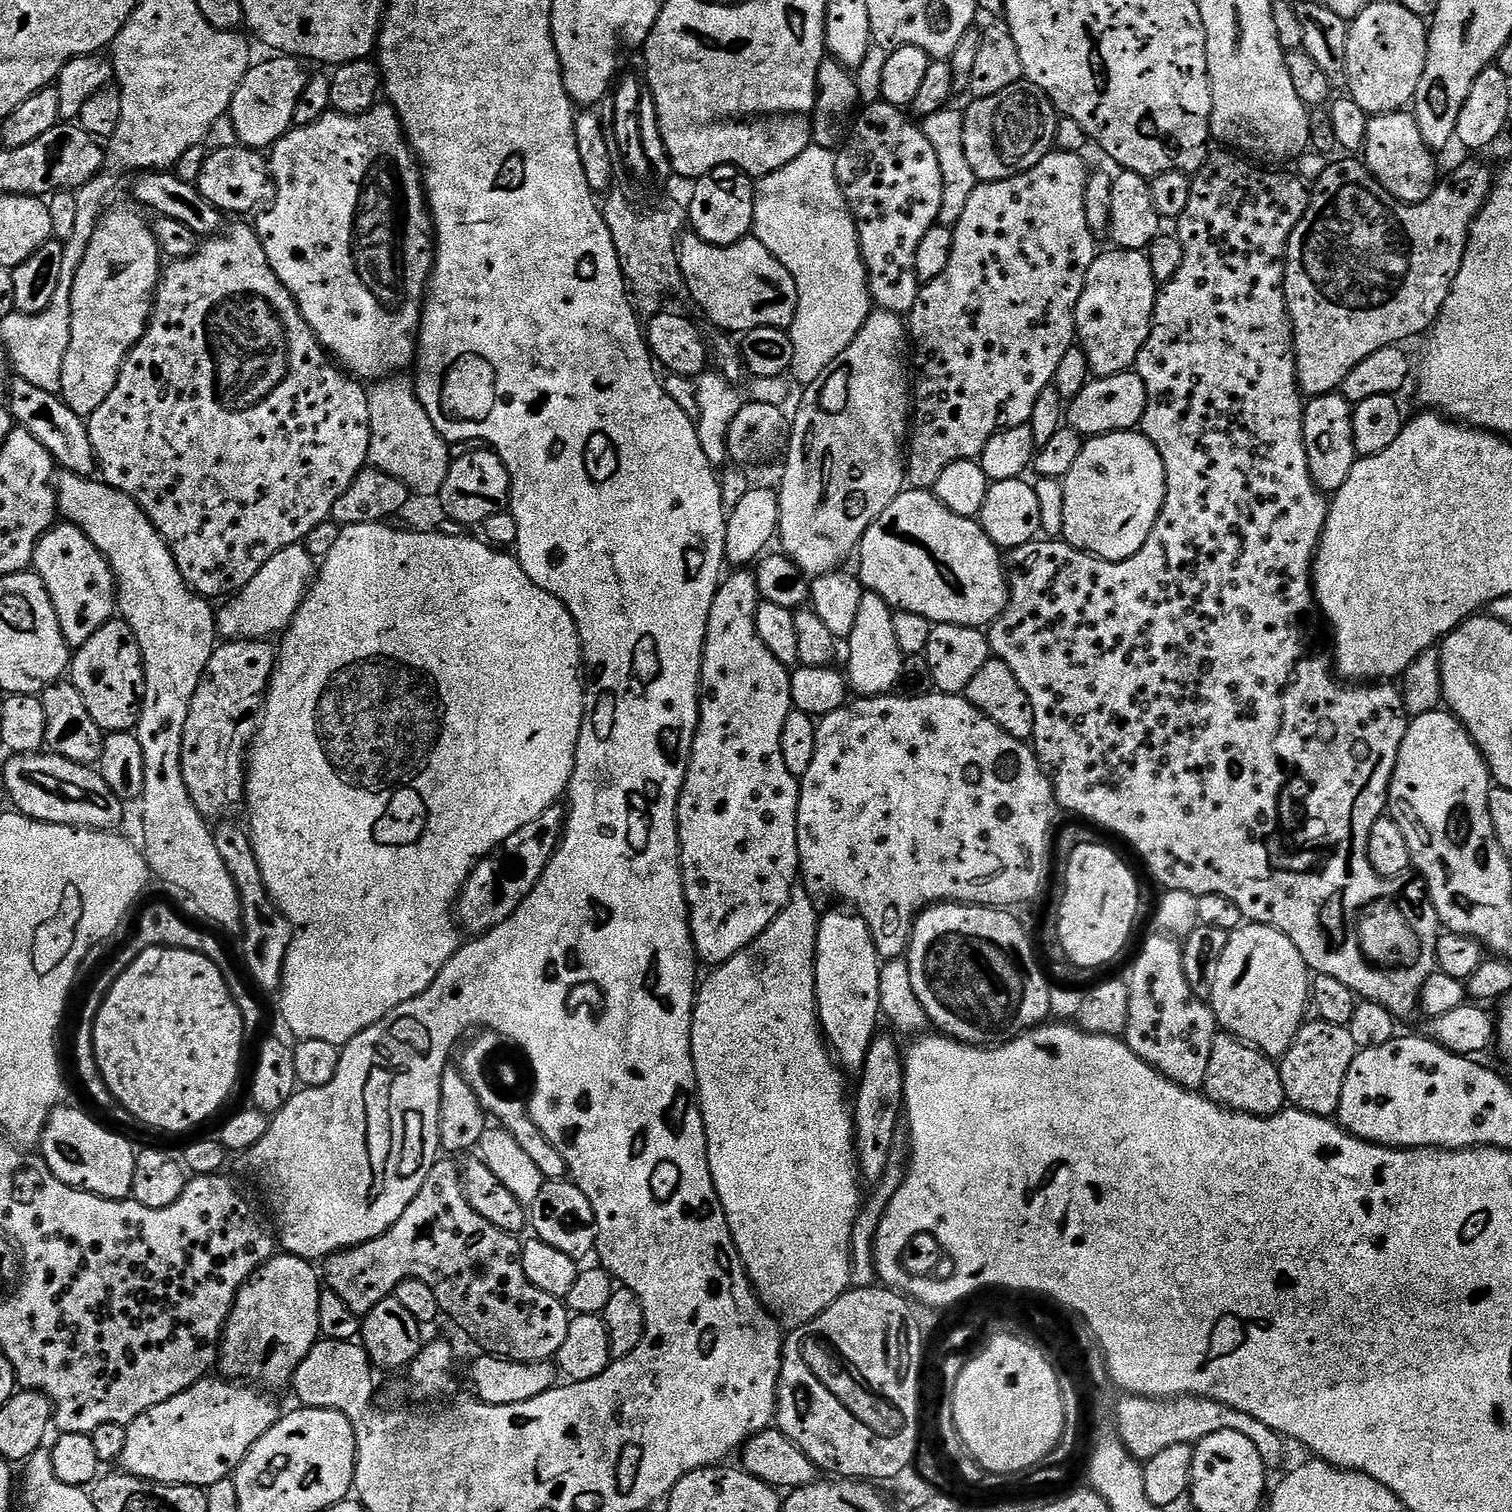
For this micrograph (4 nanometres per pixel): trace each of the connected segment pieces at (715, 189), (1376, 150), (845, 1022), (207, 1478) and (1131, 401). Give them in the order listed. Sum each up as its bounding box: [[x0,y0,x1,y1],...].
[[686,168,756,246],[1362,111,1437,204],[816,906,882,1074],[119,1379,282,1490],[1066,371,1148,438]]

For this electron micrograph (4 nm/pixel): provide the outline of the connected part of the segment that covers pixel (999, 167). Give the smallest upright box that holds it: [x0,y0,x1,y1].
[964,82,1058,181]

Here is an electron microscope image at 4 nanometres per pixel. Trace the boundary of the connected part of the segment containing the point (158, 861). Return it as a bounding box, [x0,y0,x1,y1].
[54,471,242,929]

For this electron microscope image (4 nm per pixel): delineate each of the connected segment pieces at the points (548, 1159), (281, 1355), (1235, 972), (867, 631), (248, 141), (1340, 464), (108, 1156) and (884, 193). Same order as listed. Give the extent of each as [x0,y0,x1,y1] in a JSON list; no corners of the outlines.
[[458,1030,569,1181],[218,1255,322,1389],[1210,923,1310,1058],[846,591,905,697],[230,54,309,150],[1304,391,1358,494],[38,1108,137,1200],[836,101,942,314]]

